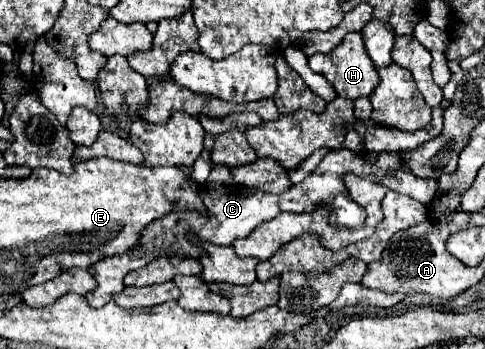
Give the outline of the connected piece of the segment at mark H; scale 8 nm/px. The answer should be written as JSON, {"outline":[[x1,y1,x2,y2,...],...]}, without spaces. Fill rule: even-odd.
{"outline":[[360,32,346,34,344,40,340,42,340,46,336,46,336,50,332,50,330,54,314,54,314,56,310,56,308,64,312,66,312,70,316,70,318,74,324,74,324,78,328,82,332,82,338,96,348,98,348,100,366,98,376,88,376,84,380,82,378,72,376,72,374,64,370,62,368,54,364,50,364,42,362,42]]}

